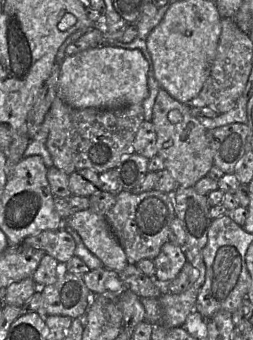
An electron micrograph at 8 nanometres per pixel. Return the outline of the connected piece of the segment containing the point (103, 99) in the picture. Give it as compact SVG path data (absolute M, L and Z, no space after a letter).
M100 45L63 59L57 97L77 109L115 109L140 104L149 94L148 69L148 61L139 49Z

